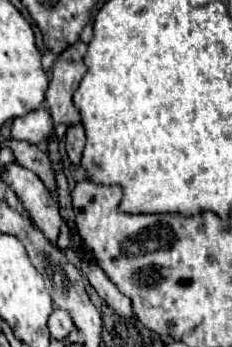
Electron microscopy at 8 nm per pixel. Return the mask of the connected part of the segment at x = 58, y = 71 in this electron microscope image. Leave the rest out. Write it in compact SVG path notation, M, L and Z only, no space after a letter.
M79 40L73 46L69 46L65 52L61 52L51 68L51 82L45 100L47 100L47 110L55 124L69 126L81 120L71 98L81 78L87 72L87 66L83 64L85 52L87 52L87 44Z

